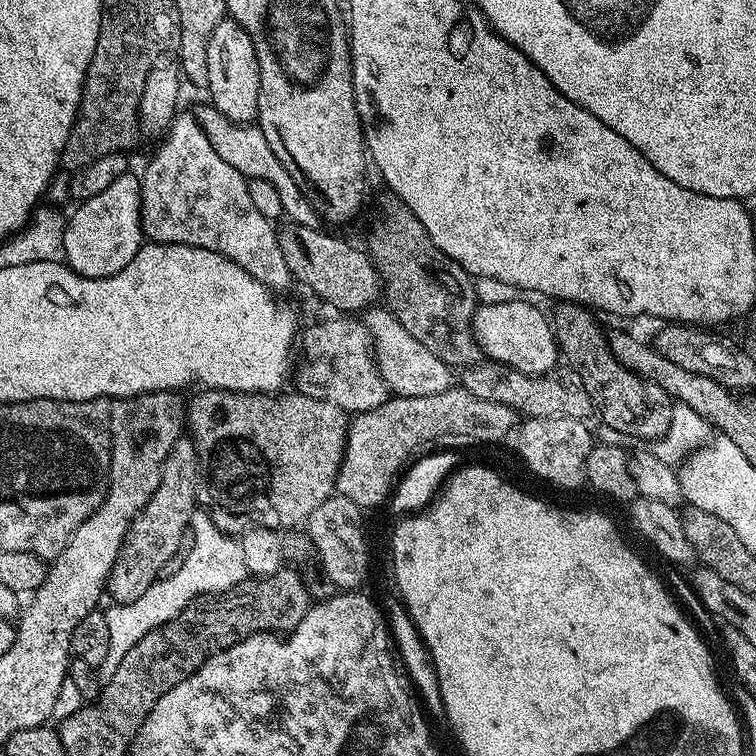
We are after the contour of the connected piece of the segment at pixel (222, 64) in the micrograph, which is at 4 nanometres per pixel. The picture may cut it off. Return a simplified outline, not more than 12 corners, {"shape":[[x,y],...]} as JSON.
{"shape":[[231,18],[206,46],[211,107],[256,120],[260,71],[252,39]]}

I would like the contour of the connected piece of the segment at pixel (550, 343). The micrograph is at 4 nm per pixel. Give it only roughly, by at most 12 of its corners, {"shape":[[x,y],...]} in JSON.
{"shape":[[483,304],[472,332],[489,361],[546,376],[561,359],[547,315]]}

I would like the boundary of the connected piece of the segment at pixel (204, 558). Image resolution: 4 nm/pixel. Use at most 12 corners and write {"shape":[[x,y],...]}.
{"shape":[[205,526],[192,549],[142,598],[120,604],[124,636],[98,669],[205,594],[230,592],[249,571],[243,547]]}

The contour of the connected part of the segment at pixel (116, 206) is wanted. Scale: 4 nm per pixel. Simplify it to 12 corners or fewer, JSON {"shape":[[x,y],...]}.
{"shape":[[114,178],[67,217],[63,263],[86,280],[140,253],[140,181]]}

